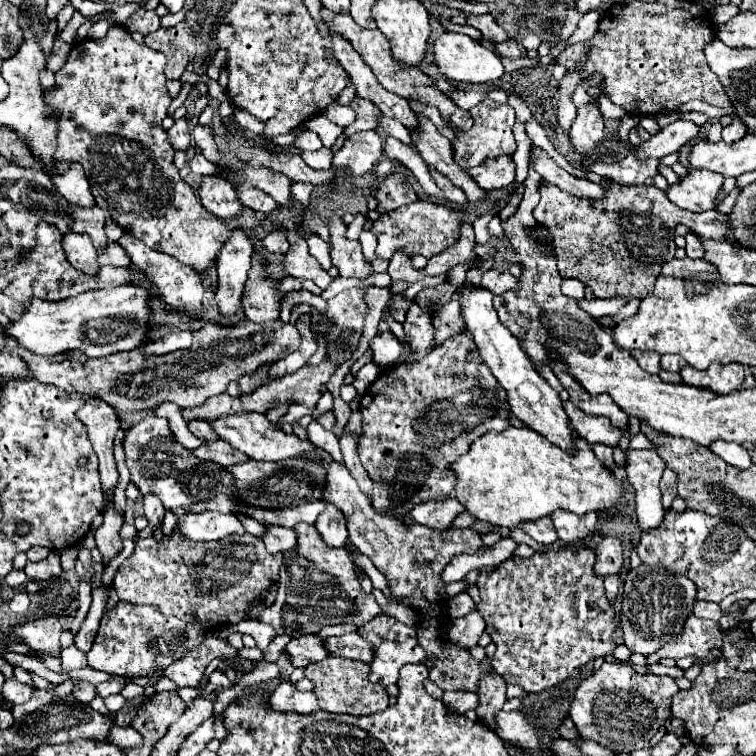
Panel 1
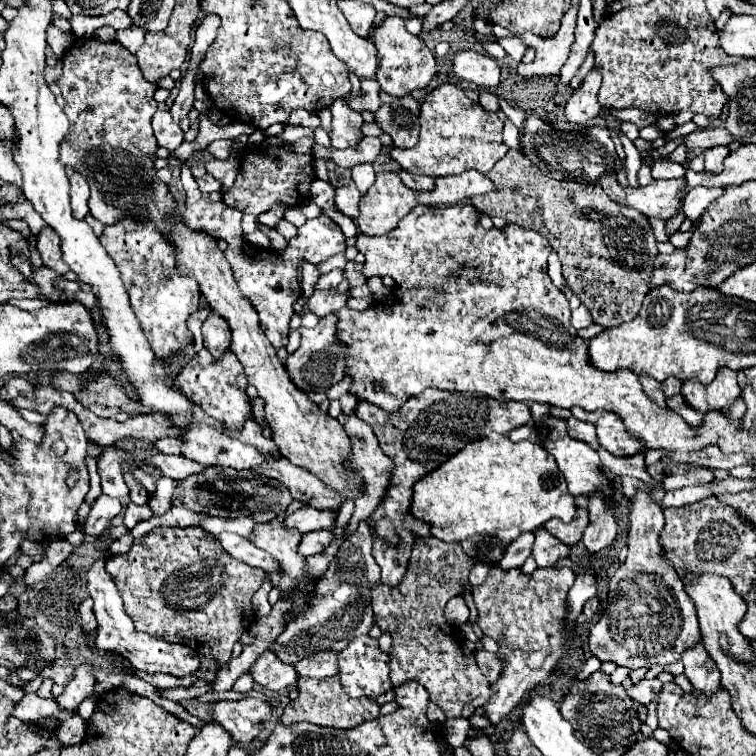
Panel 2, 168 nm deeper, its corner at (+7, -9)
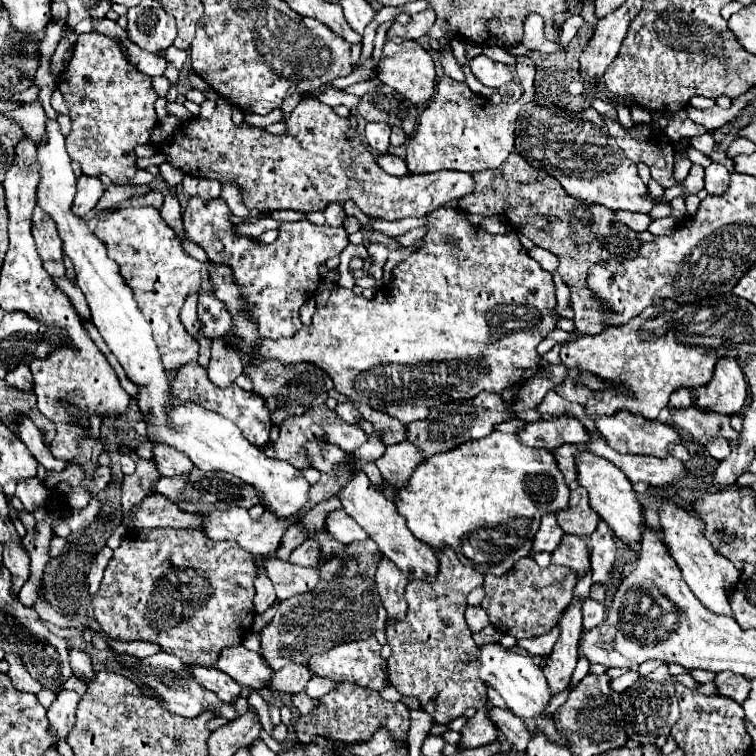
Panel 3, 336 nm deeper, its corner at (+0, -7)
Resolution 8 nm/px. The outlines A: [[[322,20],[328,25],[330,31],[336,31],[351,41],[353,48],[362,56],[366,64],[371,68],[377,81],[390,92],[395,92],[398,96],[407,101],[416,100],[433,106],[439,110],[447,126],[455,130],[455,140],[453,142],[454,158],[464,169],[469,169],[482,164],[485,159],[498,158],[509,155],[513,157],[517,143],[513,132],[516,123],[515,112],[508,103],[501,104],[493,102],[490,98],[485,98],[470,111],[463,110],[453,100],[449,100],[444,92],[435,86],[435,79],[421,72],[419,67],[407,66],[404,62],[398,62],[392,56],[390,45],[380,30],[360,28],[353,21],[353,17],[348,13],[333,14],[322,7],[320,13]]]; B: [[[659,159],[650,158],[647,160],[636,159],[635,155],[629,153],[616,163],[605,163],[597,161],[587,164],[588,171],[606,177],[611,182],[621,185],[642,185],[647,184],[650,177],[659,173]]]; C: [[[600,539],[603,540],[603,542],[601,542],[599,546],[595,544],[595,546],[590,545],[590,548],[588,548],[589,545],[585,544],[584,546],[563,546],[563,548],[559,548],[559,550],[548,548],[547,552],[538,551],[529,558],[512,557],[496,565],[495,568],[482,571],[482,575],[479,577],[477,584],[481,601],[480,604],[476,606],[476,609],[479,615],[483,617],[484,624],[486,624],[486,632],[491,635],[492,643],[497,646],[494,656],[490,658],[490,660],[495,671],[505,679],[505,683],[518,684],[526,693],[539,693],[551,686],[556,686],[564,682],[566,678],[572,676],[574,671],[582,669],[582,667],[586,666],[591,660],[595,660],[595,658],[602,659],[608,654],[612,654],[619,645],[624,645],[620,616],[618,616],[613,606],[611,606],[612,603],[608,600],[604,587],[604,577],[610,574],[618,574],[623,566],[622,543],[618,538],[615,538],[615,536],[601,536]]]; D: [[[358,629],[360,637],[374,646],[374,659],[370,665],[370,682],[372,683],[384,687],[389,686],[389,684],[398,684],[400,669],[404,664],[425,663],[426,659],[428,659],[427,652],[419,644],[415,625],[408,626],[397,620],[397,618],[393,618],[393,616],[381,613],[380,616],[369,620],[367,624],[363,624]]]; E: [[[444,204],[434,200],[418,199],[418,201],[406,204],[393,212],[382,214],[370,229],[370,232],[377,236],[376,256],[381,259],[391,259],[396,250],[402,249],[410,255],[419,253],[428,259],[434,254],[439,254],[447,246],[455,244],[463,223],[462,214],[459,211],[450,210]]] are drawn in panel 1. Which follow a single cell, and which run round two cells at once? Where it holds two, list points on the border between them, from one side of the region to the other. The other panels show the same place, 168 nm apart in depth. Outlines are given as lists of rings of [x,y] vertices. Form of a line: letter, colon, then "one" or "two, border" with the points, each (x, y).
A: two, border (470, 111), (469, 113), (473, 120), (472, 125), (468, 129), (455, 131)
B: one
C: two, border (594, 546), (595, 558), (593, 568), (600, 575), (604, 576)
D: one
E: one

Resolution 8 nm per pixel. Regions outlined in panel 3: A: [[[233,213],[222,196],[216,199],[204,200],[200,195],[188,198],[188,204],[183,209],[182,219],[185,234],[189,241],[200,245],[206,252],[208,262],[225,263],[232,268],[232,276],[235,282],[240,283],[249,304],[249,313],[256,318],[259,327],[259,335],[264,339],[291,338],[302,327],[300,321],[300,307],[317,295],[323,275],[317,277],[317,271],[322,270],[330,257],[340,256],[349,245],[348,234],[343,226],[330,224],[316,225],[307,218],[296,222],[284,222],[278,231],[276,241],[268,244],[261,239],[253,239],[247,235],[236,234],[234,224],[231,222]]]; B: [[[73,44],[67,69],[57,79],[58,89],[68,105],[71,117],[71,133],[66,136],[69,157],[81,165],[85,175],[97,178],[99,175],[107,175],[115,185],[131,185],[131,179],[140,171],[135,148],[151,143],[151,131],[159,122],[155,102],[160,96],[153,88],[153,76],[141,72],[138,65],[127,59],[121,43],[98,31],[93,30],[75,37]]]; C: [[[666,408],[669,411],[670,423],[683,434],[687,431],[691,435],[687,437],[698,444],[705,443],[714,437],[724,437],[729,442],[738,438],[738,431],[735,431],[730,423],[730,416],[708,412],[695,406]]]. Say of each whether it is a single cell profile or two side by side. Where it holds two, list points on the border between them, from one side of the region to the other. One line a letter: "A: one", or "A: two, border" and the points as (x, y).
A: one
B: one
C: one

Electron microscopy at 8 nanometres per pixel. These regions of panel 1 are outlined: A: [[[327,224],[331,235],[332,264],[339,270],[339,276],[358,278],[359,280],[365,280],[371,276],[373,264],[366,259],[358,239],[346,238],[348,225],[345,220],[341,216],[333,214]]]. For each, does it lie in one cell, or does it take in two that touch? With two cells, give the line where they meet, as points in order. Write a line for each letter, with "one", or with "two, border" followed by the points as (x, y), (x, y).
A: one

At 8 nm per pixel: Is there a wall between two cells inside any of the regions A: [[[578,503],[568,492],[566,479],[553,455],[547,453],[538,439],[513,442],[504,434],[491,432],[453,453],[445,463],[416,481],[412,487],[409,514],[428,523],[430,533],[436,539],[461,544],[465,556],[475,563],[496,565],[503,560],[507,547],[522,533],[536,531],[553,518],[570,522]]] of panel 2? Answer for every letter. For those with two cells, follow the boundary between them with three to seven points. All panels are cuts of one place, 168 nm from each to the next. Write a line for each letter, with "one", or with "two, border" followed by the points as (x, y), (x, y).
A: one

